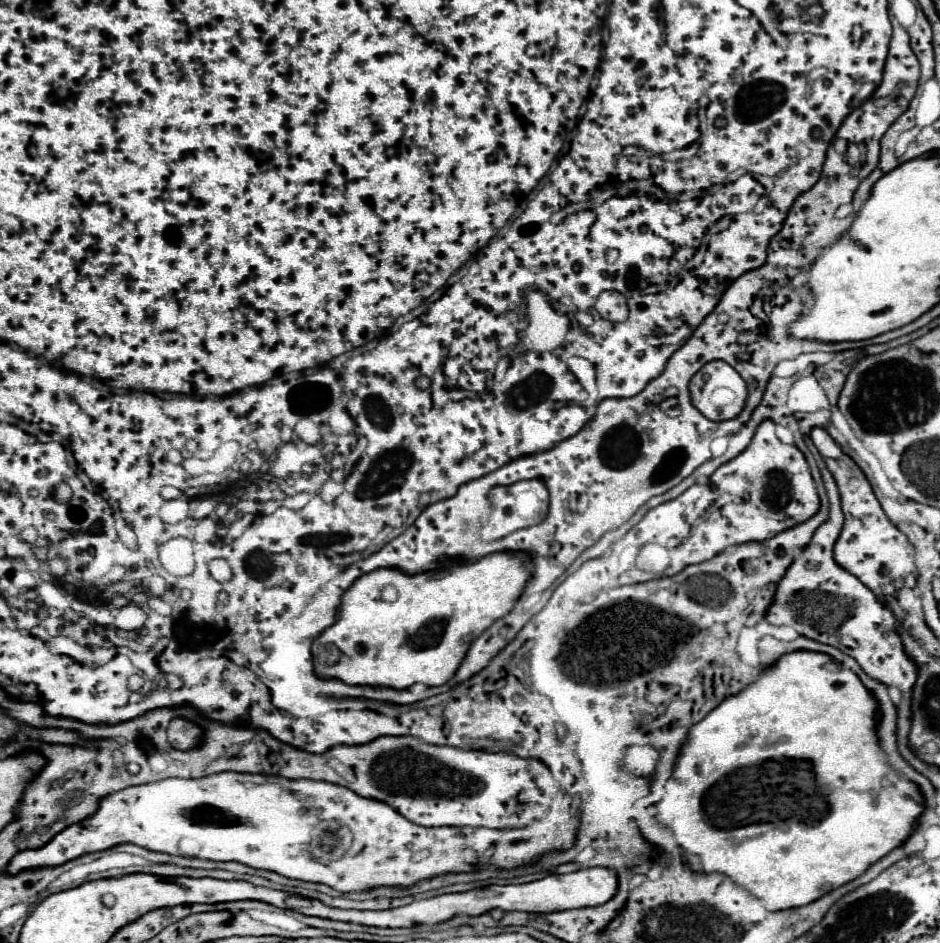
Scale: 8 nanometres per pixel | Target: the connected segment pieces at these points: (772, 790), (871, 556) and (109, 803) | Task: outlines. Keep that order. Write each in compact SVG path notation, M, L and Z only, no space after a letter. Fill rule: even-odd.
M793 651L779 657L779 663L763 669L755 683L747 685L737 695L723 699L713 711L709 711L699 723L695 723L685 743L681 745L671 777L665 783L665 797L655 805L655 821L669 827L675 843L689 855L697 855L703 873L723 873L737 887L751 891L757 899L769 905L769 911L793 909L813 903L825 893L857 879L883 855L899 847L911 833L913 823L923 811L923 797L915 783L897 775L885 761L885 755L879 751L875 741L875 725L879 719L877 703L871 699L871 693L863 687L859 677L835 663L825 653L813 651Z
M815 427L811 431L811 439L813 439L815 447L819 449L823 461L827 463L827 469L831 471L831 475L839 487L841 509L845 515L843 529L833 547L833 559L839 567L853 573L875 595L881 595L885 585L905 579L907 575L911 575L915 571L915 549L909 543L909 539L887 519L877 497L873 495L873 489L869 485L869 481L865 479L863 471L855 465L855 461L851 457L847 457L839 449L839 445L831 439L831 435L825 429Z
M215 773L201 779L163 779L149 785L137 785L131 789L133 795L125 791L117 791L105 795L99 801L95 815L65 827L59 835L55 835L49 843L39 849L25 849L13 855L9 865L5 867L7 875L17 875L27 869L41 867L57 867L71 859L77 859L87 853L105 851L119 843L135 843L149 851L161 851L171 855L199 857L211 861L237 861L249 865L253 869L265 869L279 873L283 877L313 881L329 885L341 893L349 891L367 891L371 887L411 887L417 881L445 875L445 873L461 873L475 869L483 869L487 865L515 869L519 865L529 865L547 851L563 851L575 843L577 829L575 819L535 819L525 827L515 829L487 829L487 827L423 827L411 823L403 815L399 815L387 803L379 803L373 799L363 799L355 795L351 789L335 787L333 783L323 781L293 781L271 775L249 775L249 773ZM319 821L339 821L349 831L353 831L355 845L341 857L329 863L315 859L309 851L301 853L301 829L313 829Z

